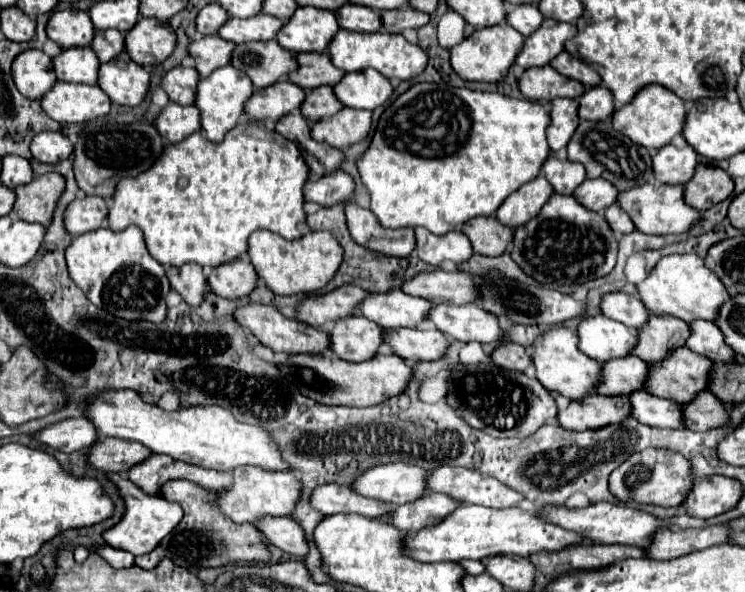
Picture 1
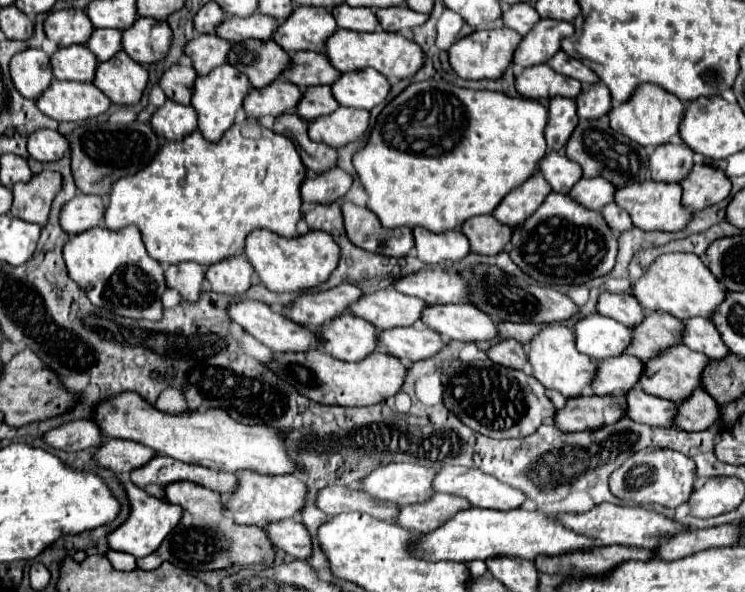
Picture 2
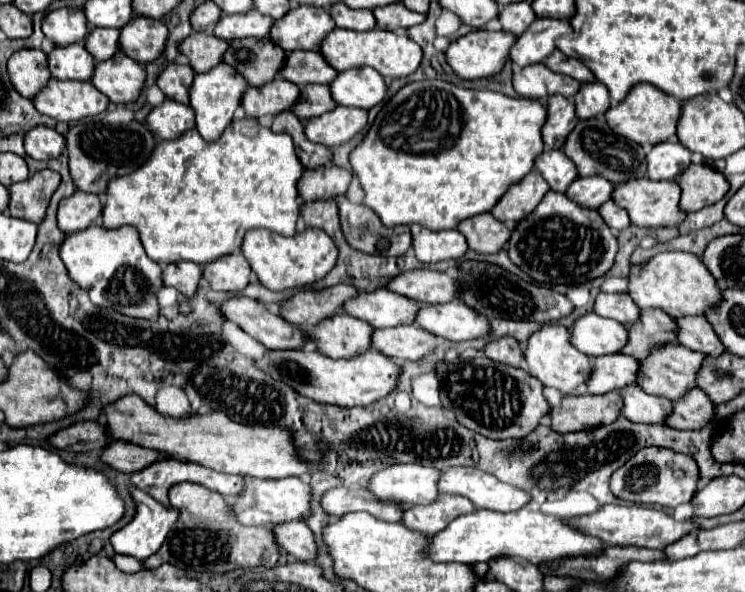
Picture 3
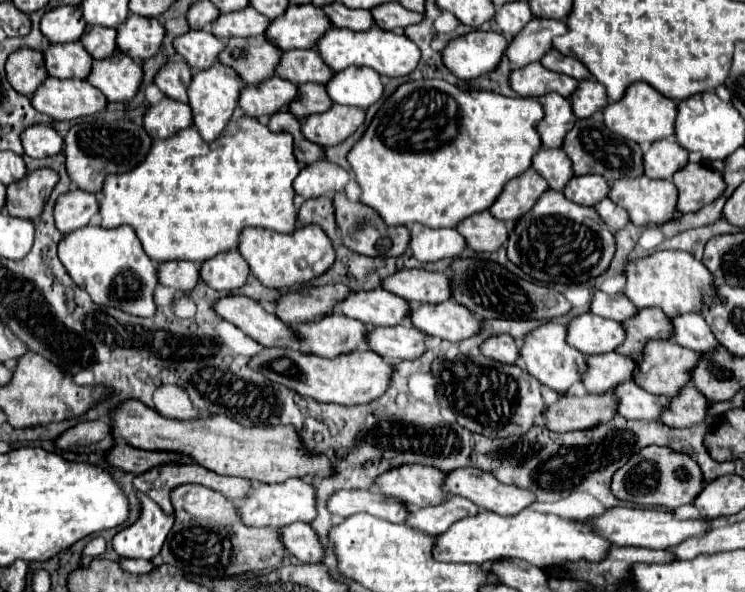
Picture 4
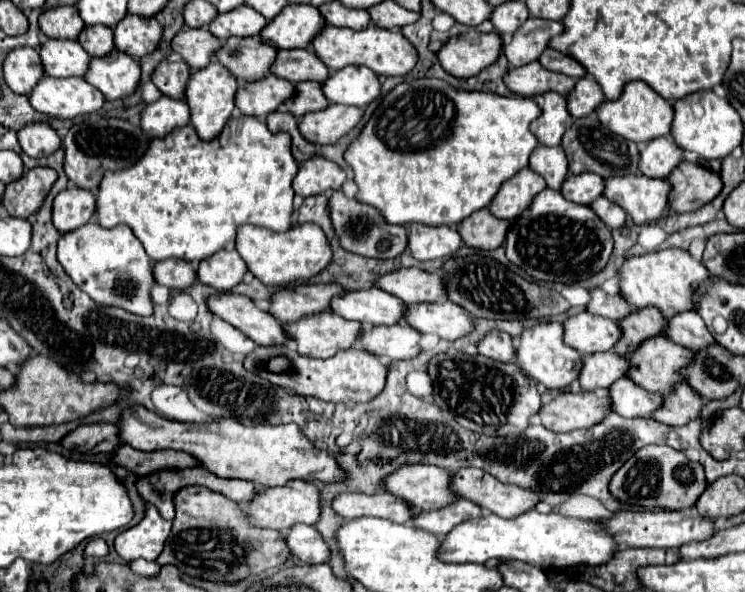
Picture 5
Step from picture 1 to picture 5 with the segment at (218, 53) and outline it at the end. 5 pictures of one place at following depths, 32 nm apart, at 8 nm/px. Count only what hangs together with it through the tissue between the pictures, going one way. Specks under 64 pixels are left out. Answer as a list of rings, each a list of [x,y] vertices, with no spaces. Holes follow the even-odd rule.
[[[186,28],[172,40],[172,50],[178,52],[192,70],[208,66],[220,48],[222,40],[218,40],[206,28]]]

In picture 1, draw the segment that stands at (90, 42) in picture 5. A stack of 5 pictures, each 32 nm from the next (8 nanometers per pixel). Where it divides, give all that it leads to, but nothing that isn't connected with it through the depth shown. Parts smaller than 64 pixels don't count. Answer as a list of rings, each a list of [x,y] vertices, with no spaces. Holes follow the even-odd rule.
[[[118,30],[96,32],[94,42],[90,44],[90,48],[94,50],[94,54],[98,56],[100,62],[110,62],[120,52],[124,52],[124,36]]]

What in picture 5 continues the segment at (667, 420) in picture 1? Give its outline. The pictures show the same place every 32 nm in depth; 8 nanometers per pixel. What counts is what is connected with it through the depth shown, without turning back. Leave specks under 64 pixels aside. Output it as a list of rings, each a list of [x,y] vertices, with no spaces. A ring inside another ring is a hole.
[[[622,378],[610,386],[612,410],[624,418],[652,418],[664,404],[664,396],[650,394],[634,384],[630,378]]]

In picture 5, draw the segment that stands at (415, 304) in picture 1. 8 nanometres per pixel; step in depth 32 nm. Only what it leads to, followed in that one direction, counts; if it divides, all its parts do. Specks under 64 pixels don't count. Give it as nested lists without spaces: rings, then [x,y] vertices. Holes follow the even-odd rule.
[[[370,288],[348,290],[344,296],[334,298],[332,310],[348,320],[362,322],[364,328],[372,328],[398,324],[404,318],[406,304],[380,288]]]

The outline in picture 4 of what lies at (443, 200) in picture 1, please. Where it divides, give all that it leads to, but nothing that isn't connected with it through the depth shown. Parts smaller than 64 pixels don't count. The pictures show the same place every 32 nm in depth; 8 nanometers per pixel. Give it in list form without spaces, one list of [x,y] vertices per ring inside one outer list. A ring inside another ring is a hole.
[[[444,80],[406,82],[382,104],[382,108],[376,112],[374,120],[366,128],[364,136],[348,152],[348,162],[350,162],[350,166],[356,174],[356,180],[362,188],[360,202],[374,208],[388,226],[418,222],[418,224],[424,224],[428,228],[456,228],[456,224],[462,222],[464,218],[468,218],[472,214],[478,214],[478,212],[484,212],[484,210],[490,210],[490,206],[496,202],[496,198],[504,190],[504,186],[510,180],[522,176],[526,170],[532,168],[532,158],[542,148],[542,140],[538,138],[538,130],[536,130],[536,126],[542,118],[544,118],[544,108],[534,98],[520,98],[520,96],[518,98],[508,98],[508,96],[502,96],[502,94],[496,94],[496,92],[486,92],[486,90],[462,90],[462,88],[452,86]]]

